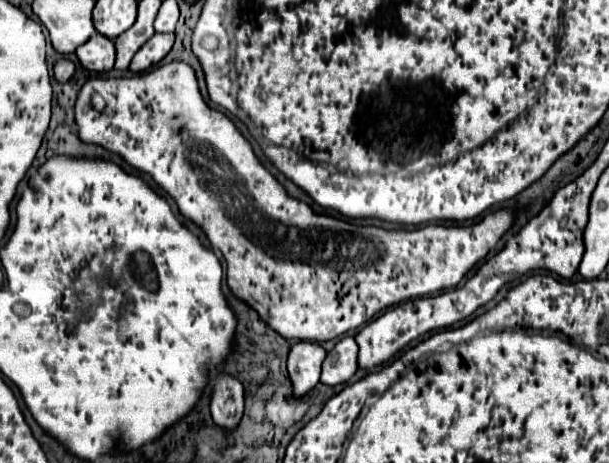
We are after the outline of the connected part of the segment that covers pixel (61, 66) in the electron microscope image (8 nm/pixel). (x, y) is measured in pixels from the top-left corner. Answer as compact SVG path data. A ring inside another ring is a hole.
M59 59L59 61L55 63L55 67L53 67L53 75L55 75L55 79L57 79L59 83L69 81L69 79L73 77L73 73L75 73L75 65L73 65L69 59Z

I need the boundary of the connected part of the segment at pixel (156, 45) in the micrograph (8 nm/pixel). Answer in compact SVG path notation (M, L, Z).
M155 33L139 51L137 55L133 57L129 69L133 73L141 73L141 71L147 71L149 67L157 65L173 47L173 41L175 41L175 33Z

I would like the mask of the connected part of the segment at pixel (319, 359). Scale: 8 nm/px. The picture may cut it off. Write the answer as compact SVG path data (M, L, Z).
M299 341L291 347L287 357L287 371L293 381L293 395L303 397L319 383L323 359L325 349L319 343Z

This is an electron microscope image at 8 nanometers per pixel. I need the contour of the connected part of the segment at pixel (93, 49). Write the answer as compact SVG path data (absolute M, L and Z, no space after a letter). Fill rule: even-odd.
M95 33L85 45L81 45L77 51L77 59L87 71L111 71L115 63L115 47L113 41Z

